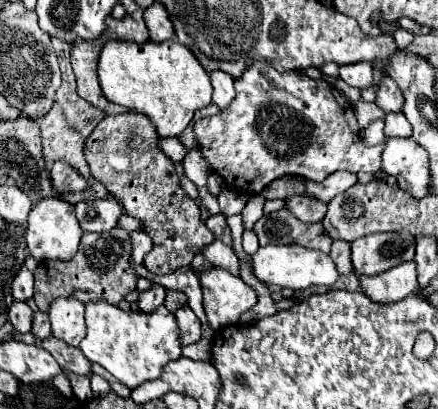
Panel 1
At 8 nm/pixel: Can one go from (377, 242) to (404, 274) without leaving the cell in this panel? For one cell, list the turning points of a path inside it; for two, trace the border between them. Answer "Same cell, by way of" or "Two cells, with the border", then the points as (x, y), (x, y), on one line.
Two cells, with the border (359, 276), (378, 275), (379, 273), (383, 273), (383, 271), (392, 269), (397, 265), (405, 264), (406, 262), (413, 260)

